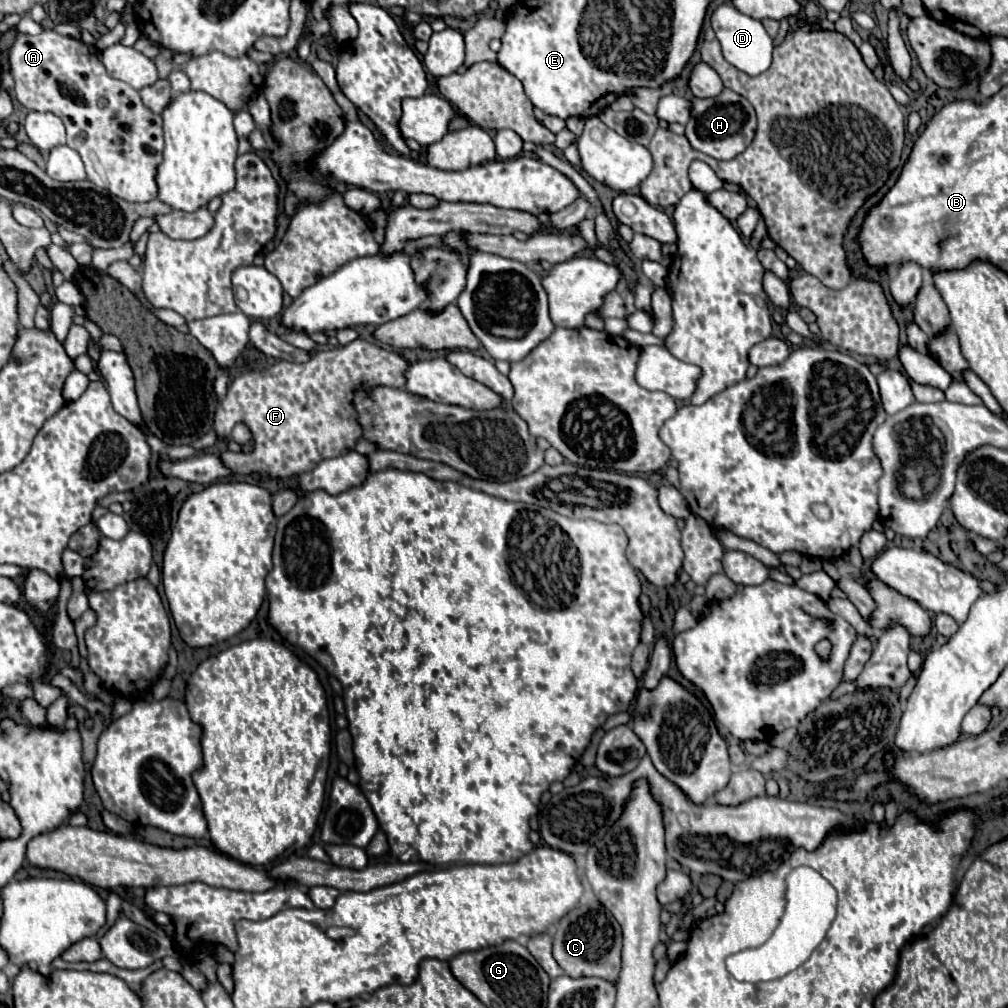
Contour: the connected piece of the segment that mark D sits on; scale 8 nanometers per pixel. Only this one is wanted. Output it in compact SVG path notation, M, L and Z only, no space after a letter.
M719 5L713 13L711 13L711 27L721 43L723 55L725 59L735 65L737 69L745 71L747 75L759 75L763 71L767 71L767 67L771 65L771 53L773 53L773 41L767 35L765 27L761 25L761 21L743 15L739 11L735 11L733 5Z

